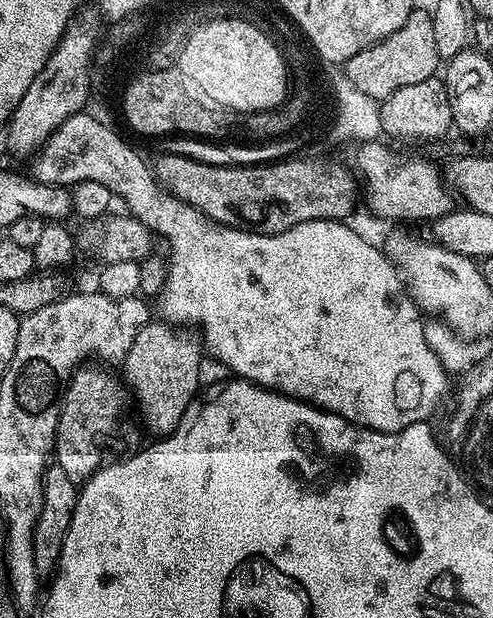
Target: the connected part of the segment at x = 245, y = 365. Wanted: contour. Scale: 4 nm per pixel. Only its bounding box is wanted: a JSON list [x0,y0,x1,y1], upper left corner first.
[32,110,448,432]

